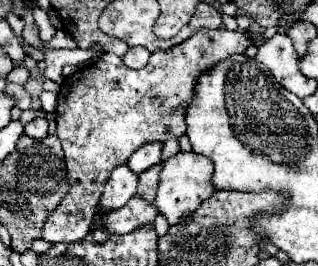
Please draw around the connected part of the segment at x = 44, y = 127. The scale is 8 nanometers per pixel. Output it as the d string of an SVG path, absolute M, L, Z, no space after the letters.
M38 117L38 119L30 121L30 123L26 123L24 133L34 137L34 139L42 139L42 137L48 135L48 121L44 117Z

